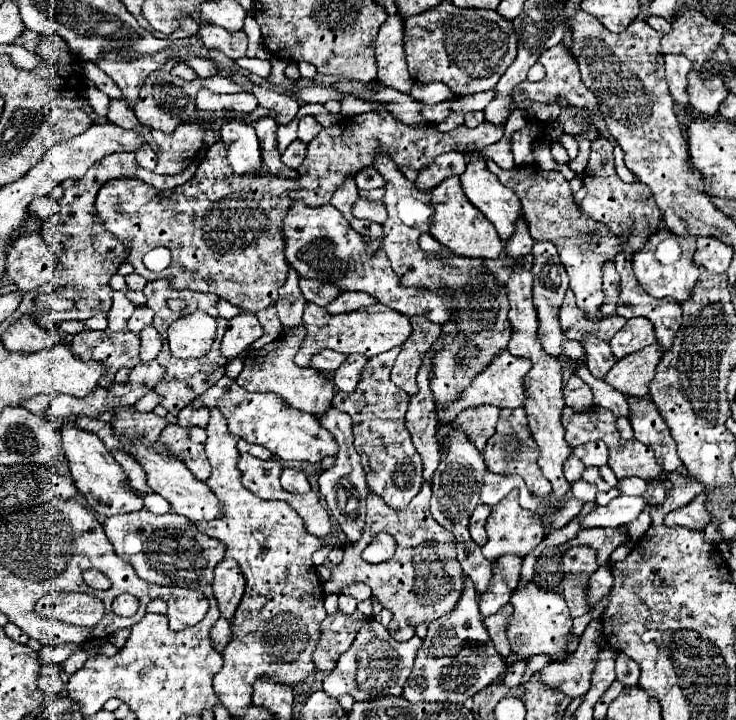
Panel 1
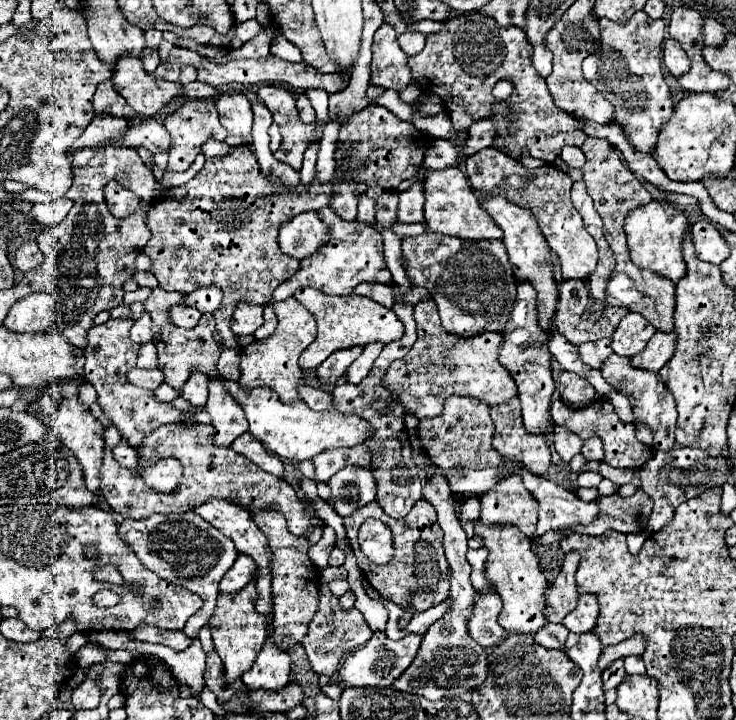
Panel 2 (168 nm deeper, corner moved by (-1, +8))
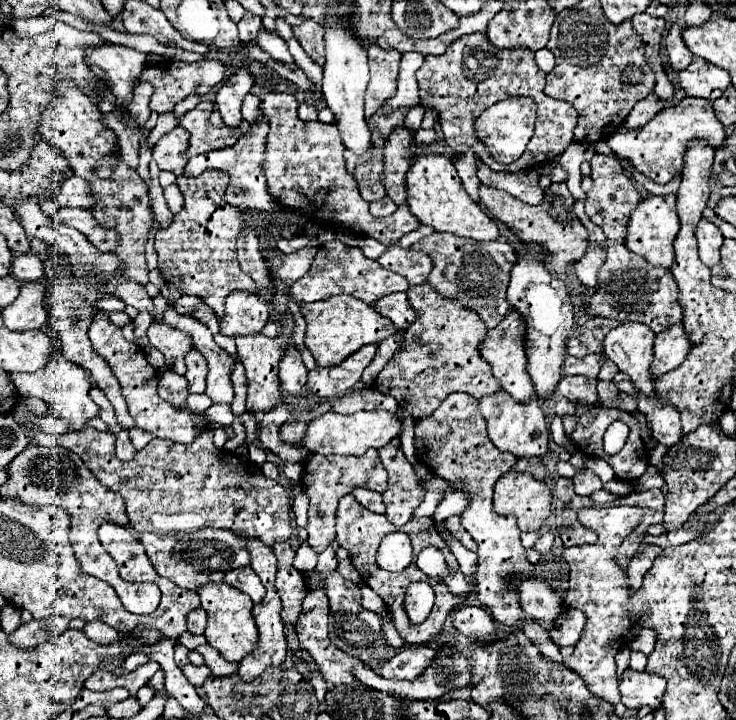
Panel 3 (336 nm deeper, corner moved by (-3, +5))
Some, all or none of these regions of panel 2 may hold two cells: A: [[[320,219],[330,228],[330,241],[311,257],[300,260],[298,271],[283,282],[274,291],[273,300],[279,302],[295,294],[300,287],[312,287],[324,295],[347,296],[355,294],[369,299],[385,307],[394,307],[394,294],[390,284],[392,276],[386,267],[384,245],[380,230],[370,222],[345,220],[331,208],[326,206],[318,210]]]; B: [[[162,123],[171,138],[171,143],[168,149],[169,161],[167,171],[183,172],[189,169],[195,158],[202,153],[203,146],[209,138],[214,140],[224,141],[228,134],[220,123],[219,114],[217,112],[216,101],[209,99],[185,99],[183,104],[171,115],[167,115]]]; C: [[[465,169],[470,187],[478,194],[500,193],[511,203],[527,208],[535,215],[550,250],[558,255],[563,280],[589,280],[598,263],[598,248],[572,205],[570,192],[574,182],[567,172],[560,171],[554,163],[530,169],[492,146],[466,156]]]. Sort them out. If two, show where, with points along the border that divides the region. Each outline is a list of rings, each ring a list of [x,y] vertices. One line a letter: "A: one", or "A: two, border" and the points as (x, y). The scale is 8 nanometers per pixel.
A: two, border (389, 285), (381, 282), (362, 281), (352, 293)
B: one
C: one

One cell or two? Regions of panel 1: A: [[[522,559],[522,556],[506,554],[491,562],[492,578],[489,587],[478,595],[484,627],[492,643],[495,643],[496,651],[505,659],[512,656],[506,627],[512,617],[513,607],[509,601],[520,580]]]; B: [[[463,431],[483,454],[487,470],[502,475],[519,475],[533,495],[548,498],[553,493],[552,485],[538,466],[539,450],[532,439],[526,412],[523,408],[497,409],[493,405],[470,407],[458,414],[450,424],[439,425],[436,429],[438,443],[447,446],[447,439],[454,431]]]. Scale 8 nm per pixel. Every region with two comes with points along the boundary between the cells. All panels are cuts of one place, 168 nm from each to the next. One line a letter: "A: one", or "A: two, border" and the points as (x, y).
A: two, border (508, 602), (497, 611), (483, 617)
B: two, border (501, 409), (494, 431), (482, 449), (483, 453)

